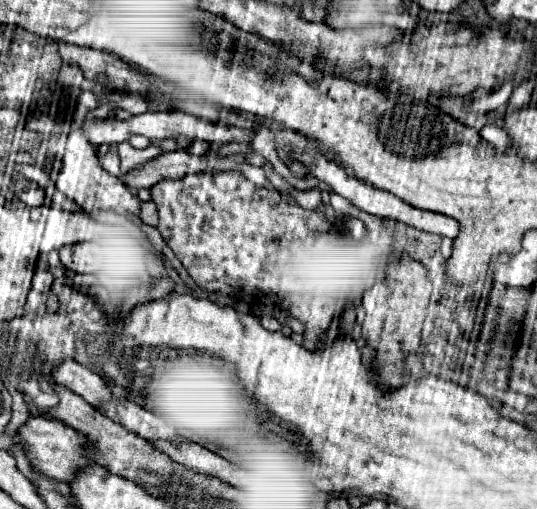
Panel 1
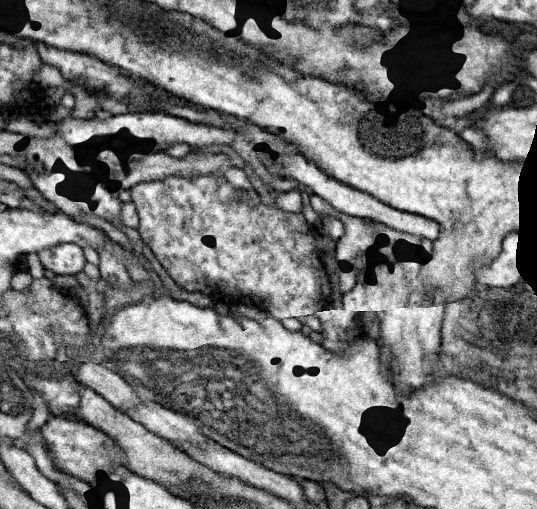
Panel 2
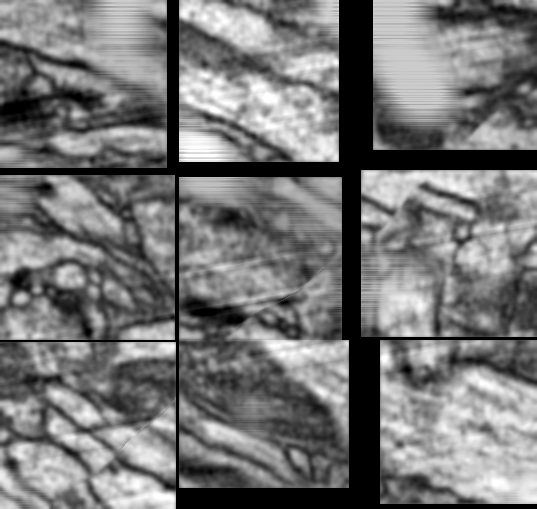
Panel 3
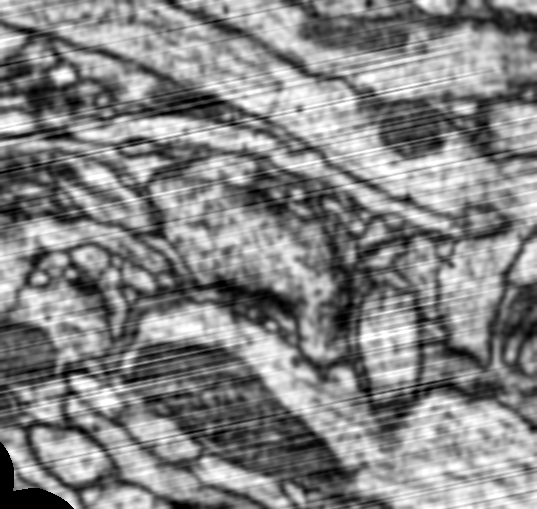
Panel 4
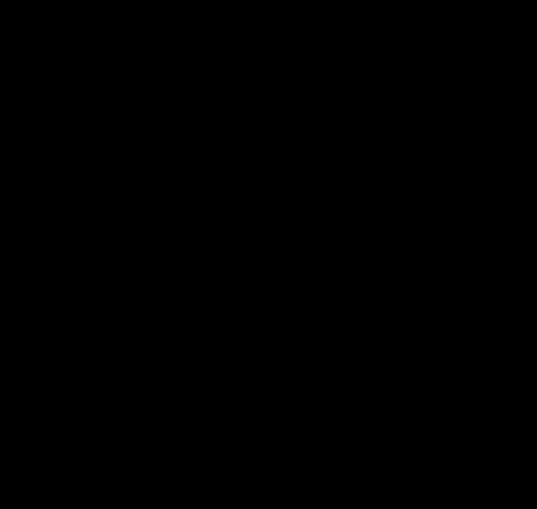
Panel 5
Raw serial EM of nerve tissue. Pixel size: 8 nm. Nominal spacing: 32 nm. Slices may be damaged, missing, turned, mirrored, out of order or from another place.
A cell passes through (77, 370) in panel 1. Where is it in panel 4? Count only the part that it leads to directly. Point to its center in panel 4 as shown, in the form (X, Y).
(96, 394)

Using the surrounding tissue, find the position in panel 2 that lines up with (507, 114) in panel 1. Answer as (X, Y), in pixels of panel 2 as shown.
(487, 115)

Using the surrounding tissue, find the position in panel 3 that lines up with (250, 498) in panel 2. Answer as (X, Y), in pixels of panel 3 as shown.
(235, 464)

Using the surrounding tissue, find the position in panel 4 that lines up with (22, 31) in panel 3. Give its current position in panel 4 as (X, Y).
(48, 19)

